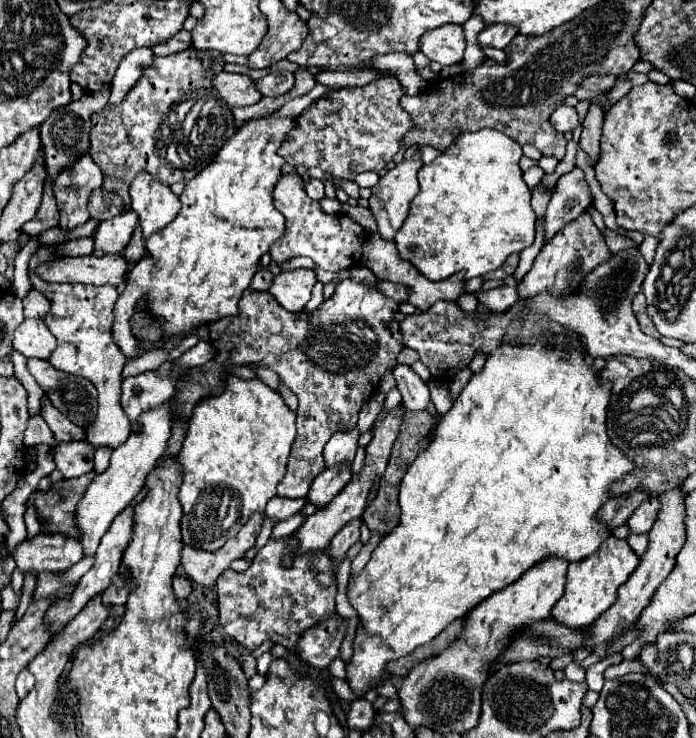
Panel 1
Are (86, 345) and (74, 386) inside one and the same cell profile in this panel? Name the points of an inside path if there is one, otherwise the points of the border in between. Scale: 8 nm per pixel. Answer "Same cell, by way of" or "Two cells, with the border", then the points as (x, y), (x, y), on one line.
Two cells, with the border (59, 370), (77, 375), (78, 377), (84, 377), (84, 379), (88, 379), (95, 386)

